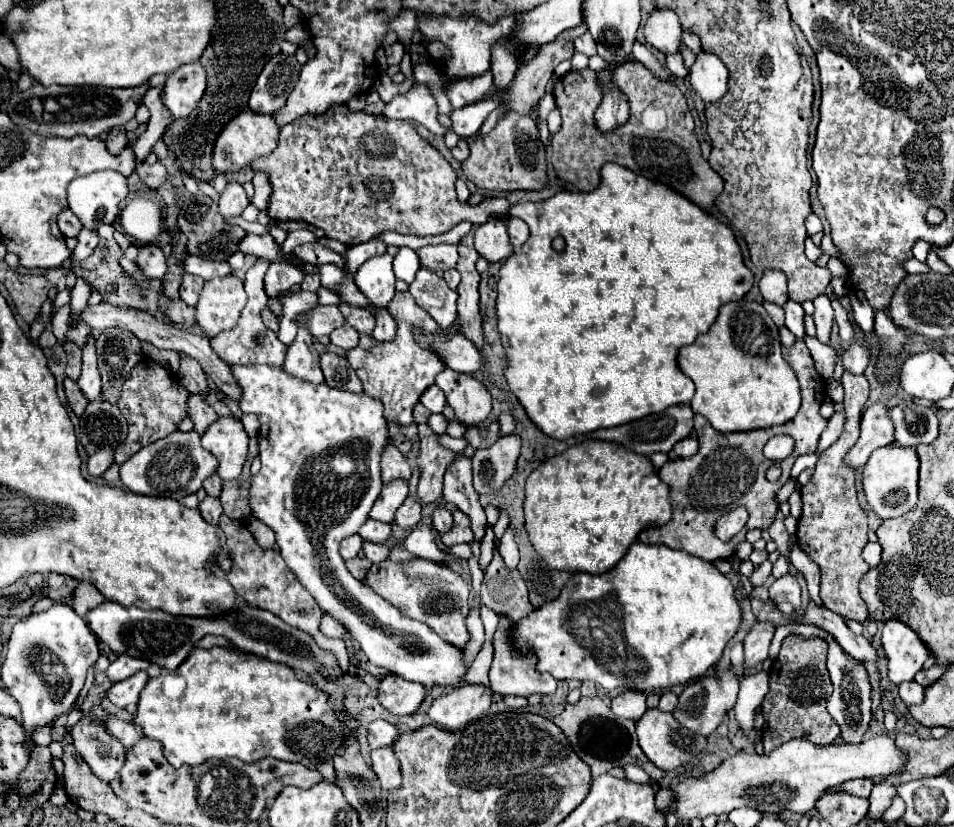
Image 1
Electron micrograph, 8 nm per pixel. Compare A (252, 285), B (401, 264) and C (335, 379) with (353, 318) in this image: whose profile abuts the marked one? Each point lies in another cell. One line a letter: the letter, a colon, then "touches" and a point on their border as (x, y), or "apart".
A: apart
B: apart
C: apart

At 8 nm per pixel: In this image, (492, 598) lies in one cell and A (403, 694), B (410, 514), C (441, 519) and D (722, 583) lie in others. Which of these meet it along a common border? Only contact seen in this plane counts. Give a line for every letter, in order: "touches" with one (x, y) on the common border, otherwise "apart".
A: apart
B: apart
C: apart
D: touches (524, 616)

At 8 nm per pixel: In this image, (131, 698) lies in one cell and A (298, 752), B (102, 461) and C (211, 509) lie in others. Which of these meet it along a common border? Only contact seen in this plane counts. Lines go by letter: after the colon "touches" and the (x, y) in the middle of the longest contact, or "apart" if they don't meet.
A: touches (140, 694)
B: apart
C: apart

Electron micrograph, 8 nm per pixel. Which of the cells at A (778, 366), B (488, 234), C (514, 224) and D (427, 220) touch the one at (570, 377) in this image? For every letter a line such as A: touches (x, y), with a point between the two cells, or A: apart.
A: touches (694, 341)
B: touches (509, 255)
C: touches (526, 225)
D: touches (508, 213)

